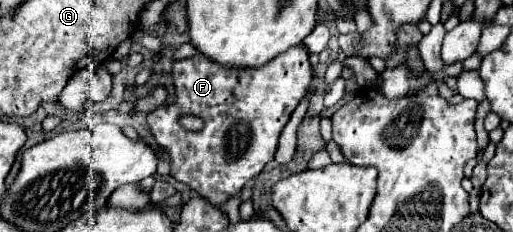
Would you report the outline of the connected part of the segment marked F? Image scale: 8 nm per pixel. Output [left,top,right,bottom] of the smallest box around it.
[147,45,313,205]

